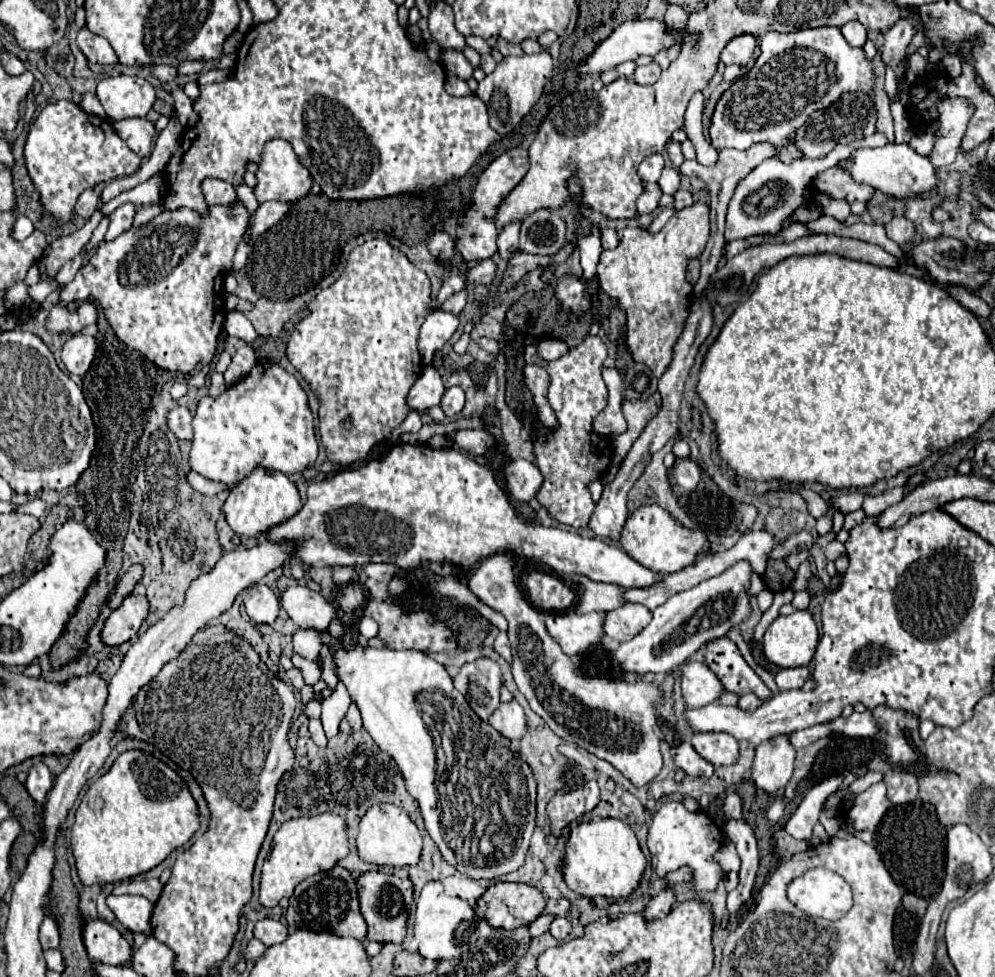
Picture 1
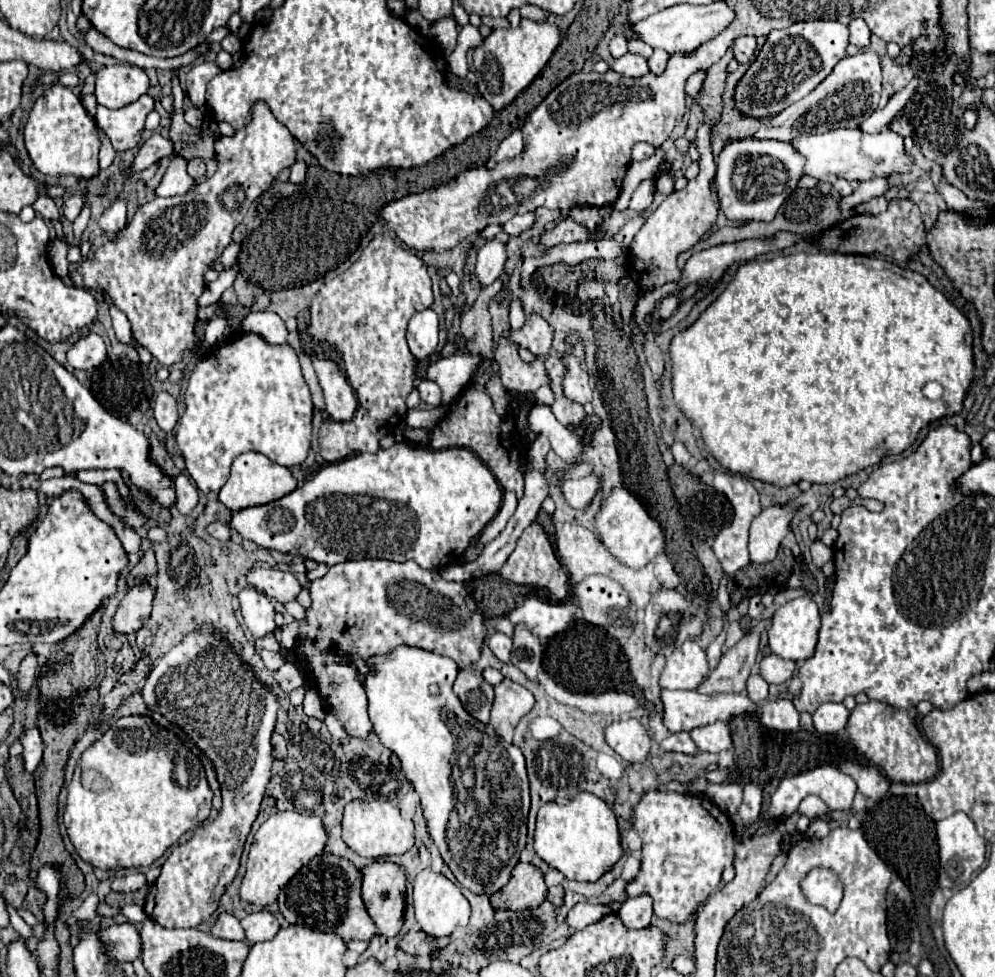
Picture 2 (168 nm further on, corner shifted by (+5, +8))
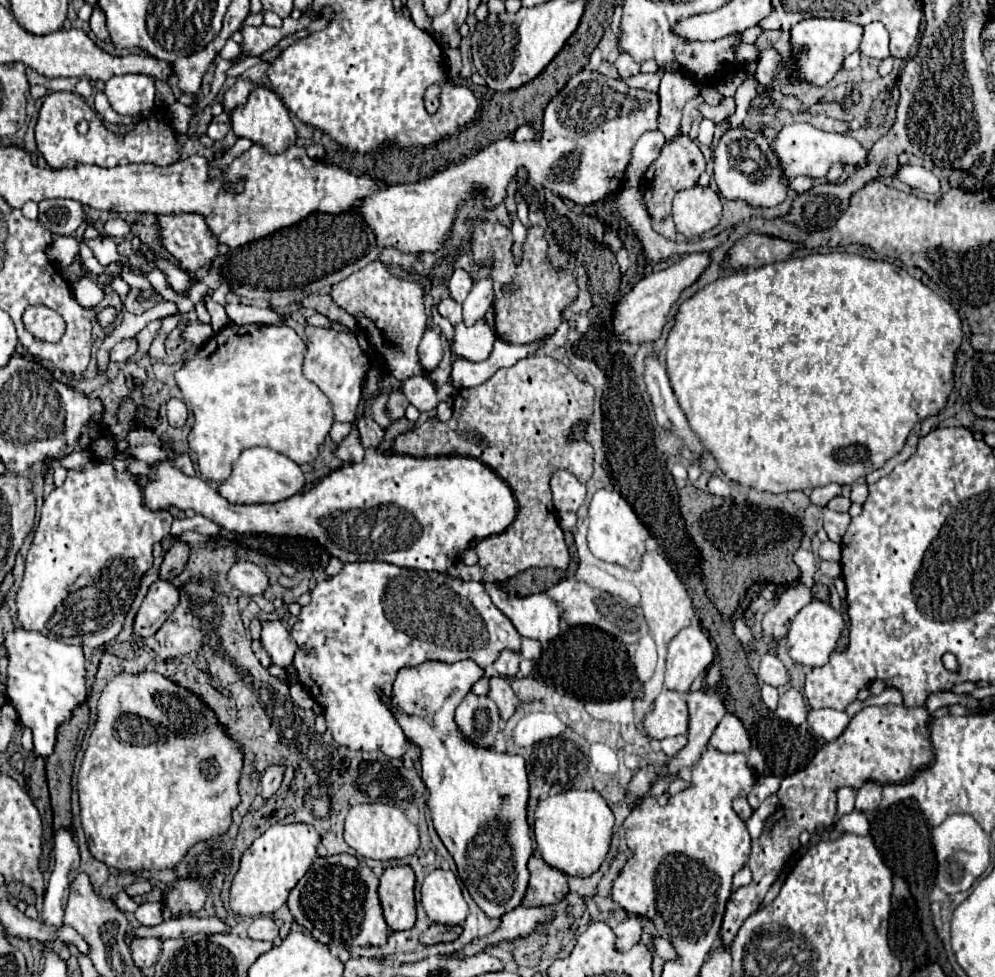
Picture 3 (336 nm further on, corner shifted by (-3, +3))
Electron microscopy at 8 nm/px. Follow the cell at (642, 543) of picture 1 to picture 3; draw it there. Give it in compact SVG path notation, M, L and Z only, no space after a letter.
M598 490L588 506L588 546L590 552L606 562L614 562L626 568L636 568L646 552L644 542L650 538L644 524L636 518L630 504L616 490Z

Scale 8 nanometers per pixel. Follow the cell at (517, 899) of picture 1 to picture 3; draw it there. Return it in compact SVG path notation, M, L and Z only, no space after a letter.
M532 856L528 862L530 870L530 884L526 890L526 896L522 904L534 906L534 904L558 904L568 894L568 882L566 874L558 868L548 866L542 858Z

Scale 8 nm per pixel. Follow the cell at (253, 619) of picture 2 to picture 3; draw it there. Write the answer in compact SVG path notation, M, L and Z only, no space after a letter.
M262 622L262 646L270 654L272 664L280 668L288 668L294 660L294 654L300 650L290 632L276 622Z

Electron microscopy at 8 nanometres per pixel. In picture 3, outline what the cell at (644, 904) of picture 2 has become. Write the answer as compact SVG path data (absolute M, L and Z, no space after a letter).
M638 916L626 918L622 924L618 924L614 928L614 934L616 934L616 950L618 952L630 950L640 940L640 934L642 934L642 922L640 922L640 918Z

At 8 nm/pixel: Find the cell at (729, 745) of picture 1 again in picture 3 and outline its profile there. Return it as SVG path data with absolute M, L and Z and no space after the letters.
M726 712L718 728L714 730L710 746L714 746L720 752L746 752L752 748L748 730L732 712Z

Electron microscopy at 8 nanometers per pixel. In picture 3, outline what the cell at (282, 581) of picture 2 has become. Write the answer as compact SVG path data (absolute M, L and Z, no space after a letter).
M236 562L228 570L228 582L246 596L262 594L268 588L268 576L254 562Z

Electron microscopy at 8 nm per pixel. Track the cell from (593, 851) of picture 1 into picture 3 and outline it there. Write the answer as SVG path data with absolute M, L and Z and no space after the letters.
M566 790L538 800L534 810L534 840L542 858L568 876L586 878L600 868L610 848L612 826L612 810L596 790Z

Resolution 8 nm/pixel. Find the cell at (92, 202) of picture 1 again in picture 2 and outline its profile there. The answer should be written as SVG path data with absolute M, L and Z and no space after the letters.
M72 195L72 197L68 197L68 199L64 201L64 217L70 219L70 221L74 221L74 219L80 215L82 205L84 205L84 199L82 199L80 195Z

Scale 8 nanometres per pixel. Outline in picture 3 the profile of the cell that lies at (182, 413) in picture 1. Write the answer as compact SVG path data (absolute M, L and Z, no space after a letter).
M172 398L167 401L167 419L169 424L175 428L181 428L186 424L188 418L188 408L182 400Z

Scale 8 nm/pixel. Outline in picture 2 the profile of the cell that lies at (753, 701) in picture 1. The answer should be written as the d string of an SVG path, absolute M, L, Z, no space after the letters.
M750 675L748 683L746 683L746 695L756 703L766 701L768 699L768 683L760 675Z

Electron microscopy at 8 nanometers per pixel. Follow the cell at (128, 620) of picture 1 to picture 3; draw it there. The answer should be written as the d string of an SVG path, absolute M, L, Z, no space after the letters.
M158 580L150 586L134 620L134 632L142 638L154 636L180 602L180 590L172 582Z

